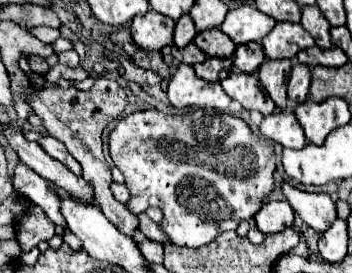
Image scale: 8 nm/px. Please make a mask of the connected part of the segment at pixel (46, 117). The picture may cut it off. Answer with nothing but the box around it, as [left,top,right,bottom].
[21,77,139,237]

